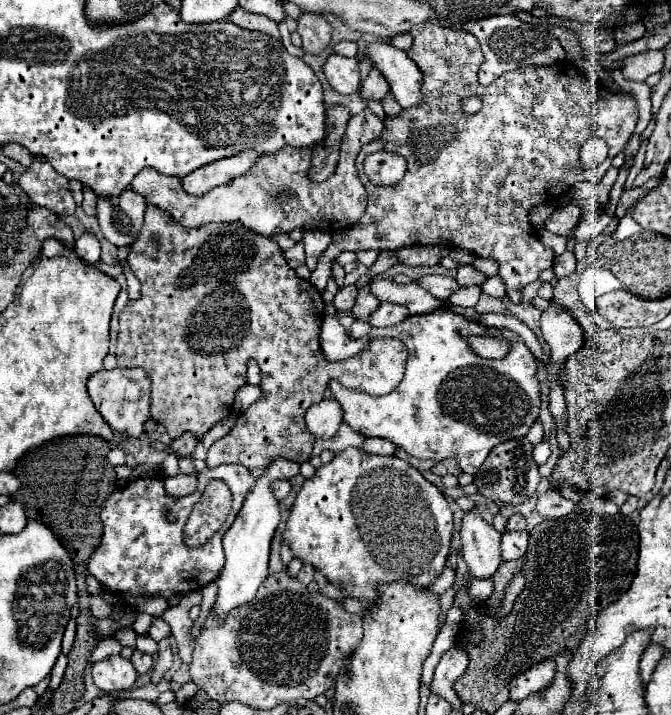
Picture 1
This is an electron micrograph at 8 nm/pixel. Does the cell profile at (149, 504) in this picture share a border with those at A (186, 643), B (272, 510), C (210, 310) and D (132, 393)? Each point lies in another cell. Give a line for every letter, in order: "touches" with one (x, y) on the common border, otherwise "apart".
A: touches (189, 591)
B: touches (229, 527)
C: touches (230, 463)
D: apart

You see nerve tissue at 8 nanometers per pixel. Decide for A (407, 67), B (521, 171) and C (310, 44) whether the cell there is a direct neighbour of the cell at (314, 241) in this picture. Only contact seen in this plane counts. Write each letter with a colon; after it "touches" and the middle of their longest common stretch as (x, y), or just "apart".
A: apart
B: touches (323, 253)
C: apart

